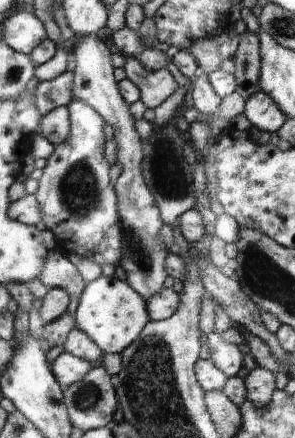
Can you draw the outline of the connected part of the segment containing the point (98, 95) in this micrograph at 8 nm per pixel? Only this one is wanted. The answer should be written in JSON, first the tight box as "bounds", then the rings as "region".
{"bounds":[71,35,166,304],"region":[[[96,35],[78,36],[73,44],[71,58],[76,60],[76,70],[73,72],[73,100],[88,103],[98,112],[106,123],[114,129],[114,138],[117,147],[117,164],[121,174],[115,181],[117,188],[117,208],[120,216],[120,226],[124,235],[124,254],[119,266],[126,273],[126,283],[142,296],[146,304],[150,298],[160,293],[166,280],[166,248],[159,238],[160,228],[164,222],[160,220],[158,203],[152,190],[147,185],[143,174],[143,146],[136,130],[136,121],[130,114],[129,104],[125,102],[120,92],[120,84],[114,78],[114,66],[111,53],[104,42]]]}

